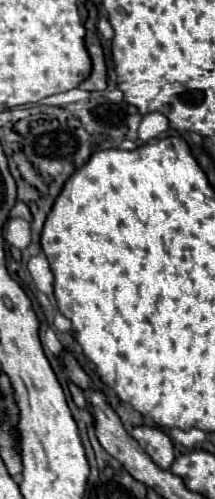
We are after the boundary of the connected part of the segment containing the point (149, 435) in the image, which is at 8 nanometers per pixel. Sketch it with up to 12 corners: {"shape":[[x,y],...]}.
{"shape":[[138,426],[132,438],[164,470],[174,462],[172,440],[160,430]]}

